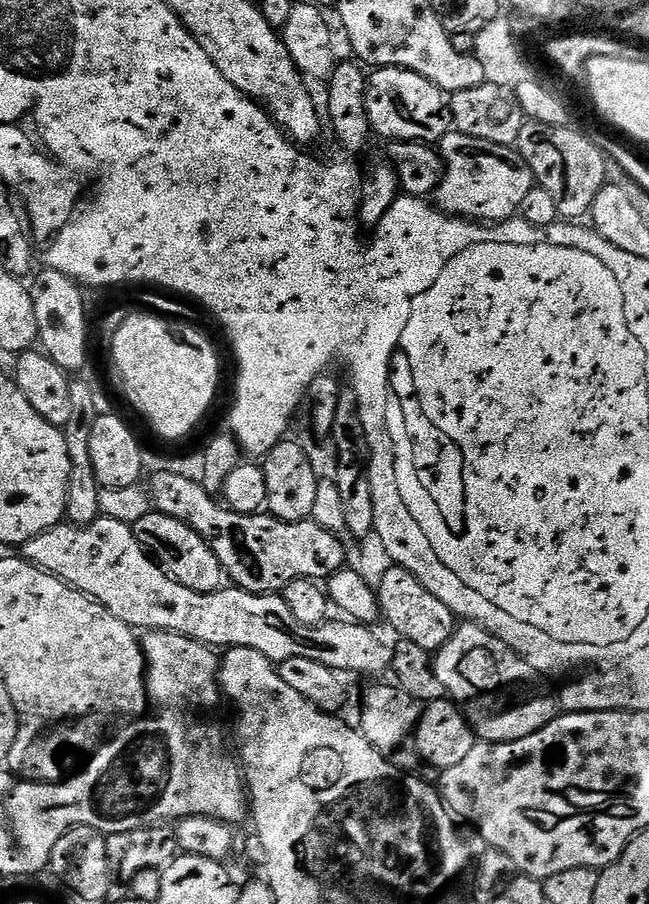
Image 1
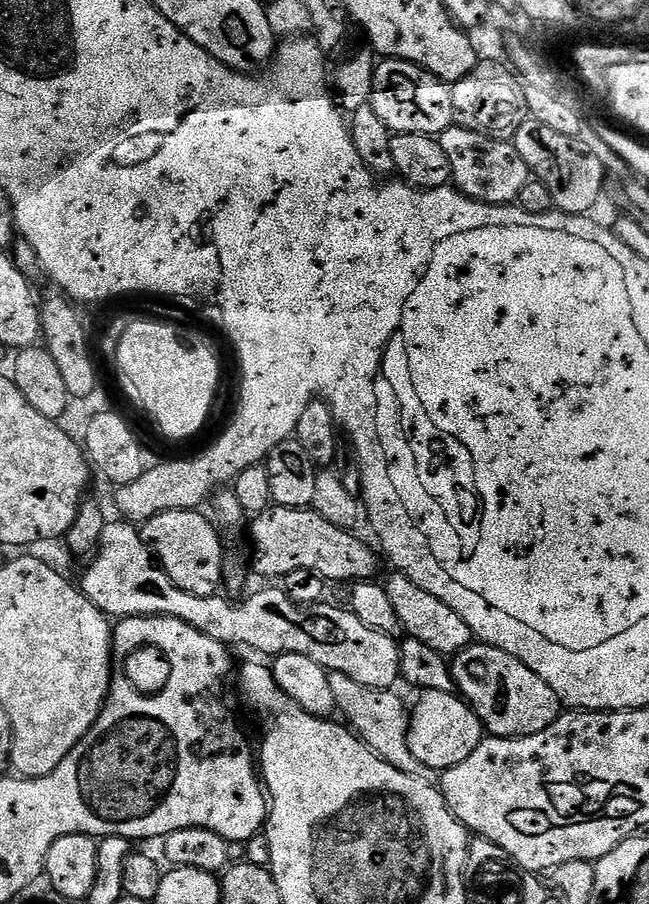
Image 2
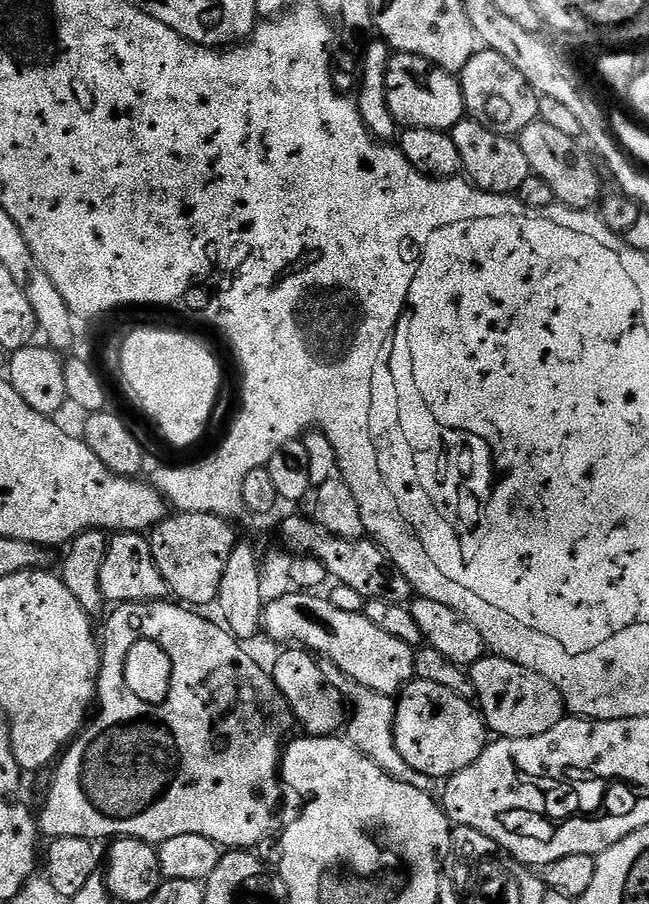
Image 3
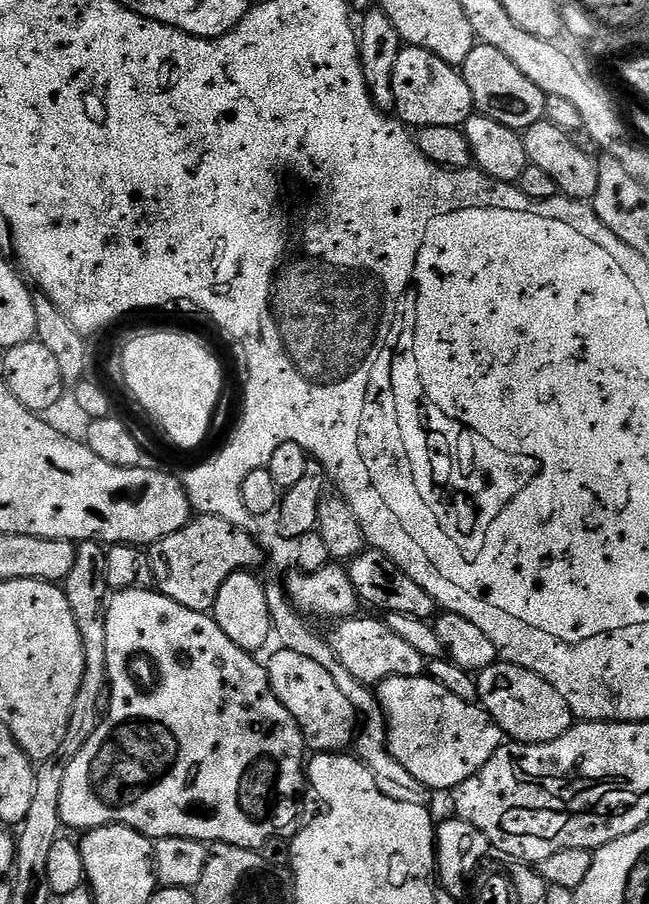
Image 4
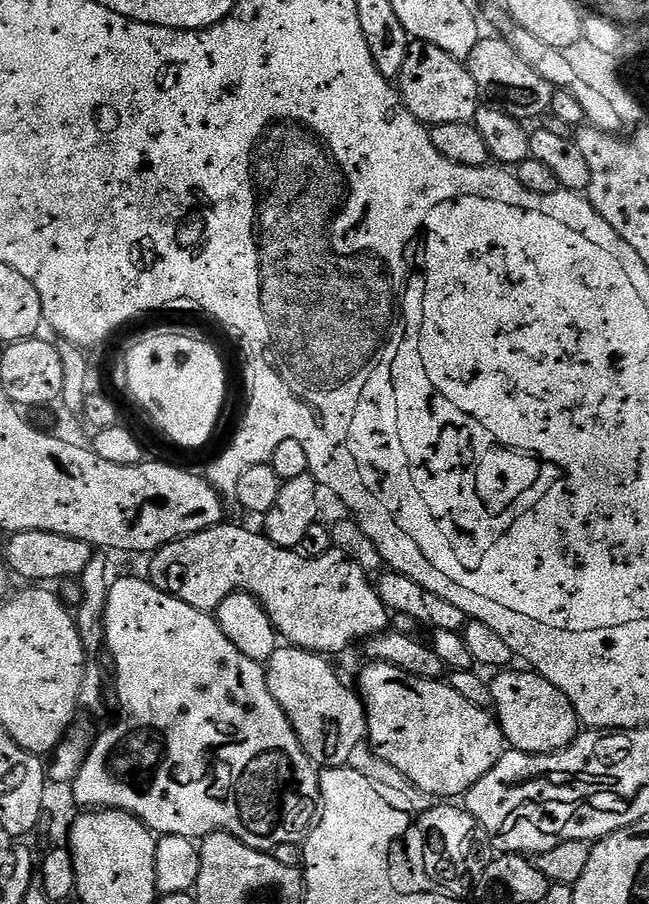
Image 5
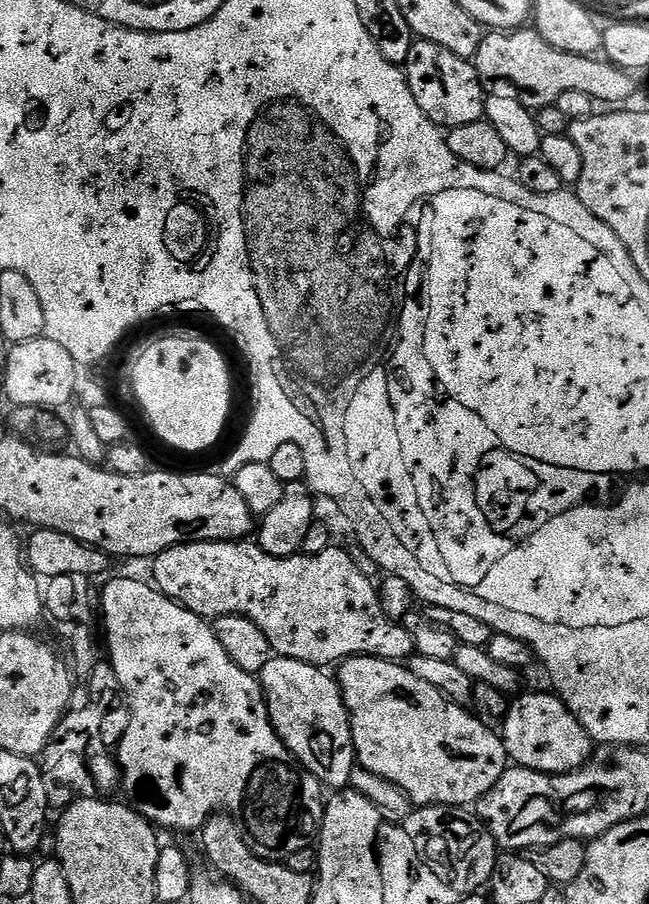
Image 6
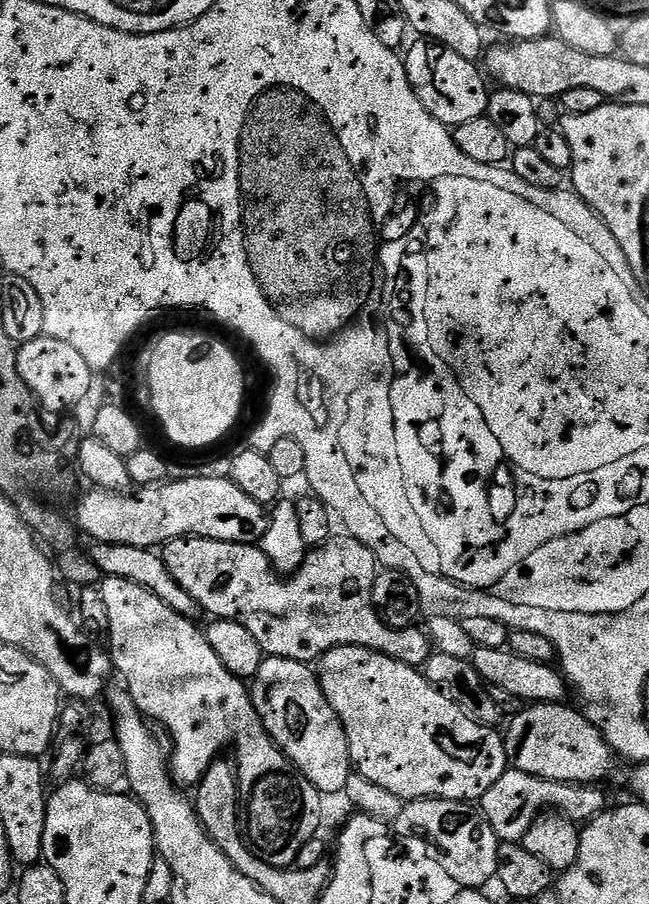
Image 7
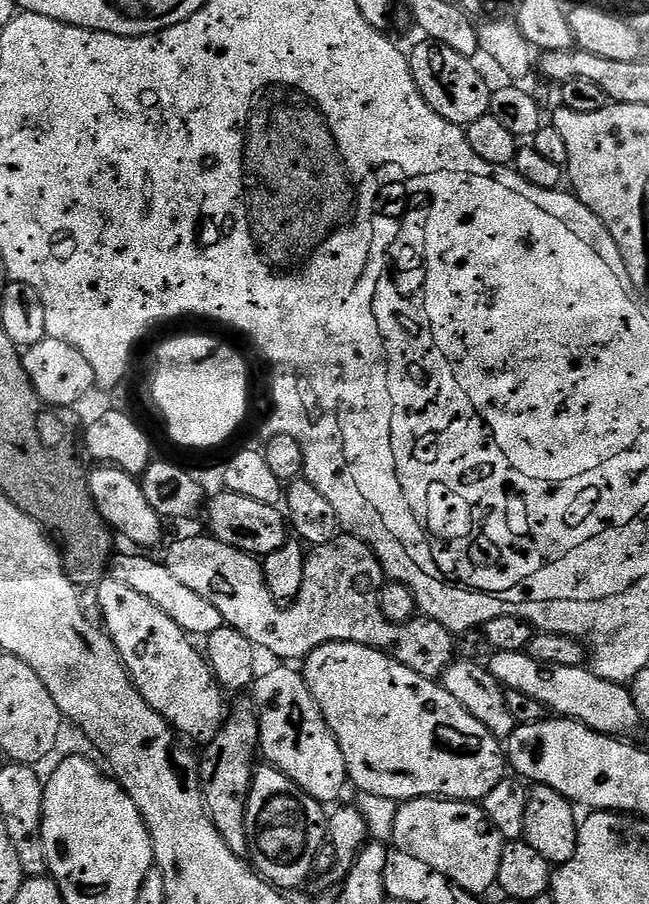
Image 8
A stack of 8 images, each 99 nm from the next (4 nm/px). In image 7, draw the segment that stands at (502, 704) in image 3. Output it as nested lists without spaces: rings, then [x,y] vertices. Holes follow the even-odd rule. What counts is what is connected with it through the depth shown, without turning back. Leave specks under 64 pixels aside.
[[[534,704],[525,707],[524,711],[510,720],[508,732],[504,736],[504,749],[508,751],[510,764],[515,771],[525,772],[543,780],[557,780],[563,784],[595,784],[599,785],[612,772],[614,753],[602,738],[595,726],[589,722],[583,711],[575,712],[563,704]]]

